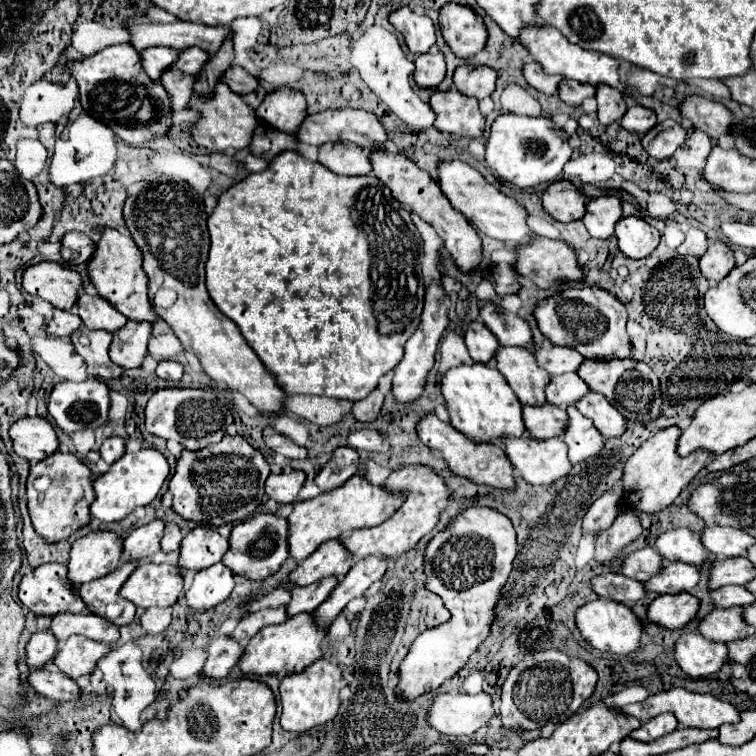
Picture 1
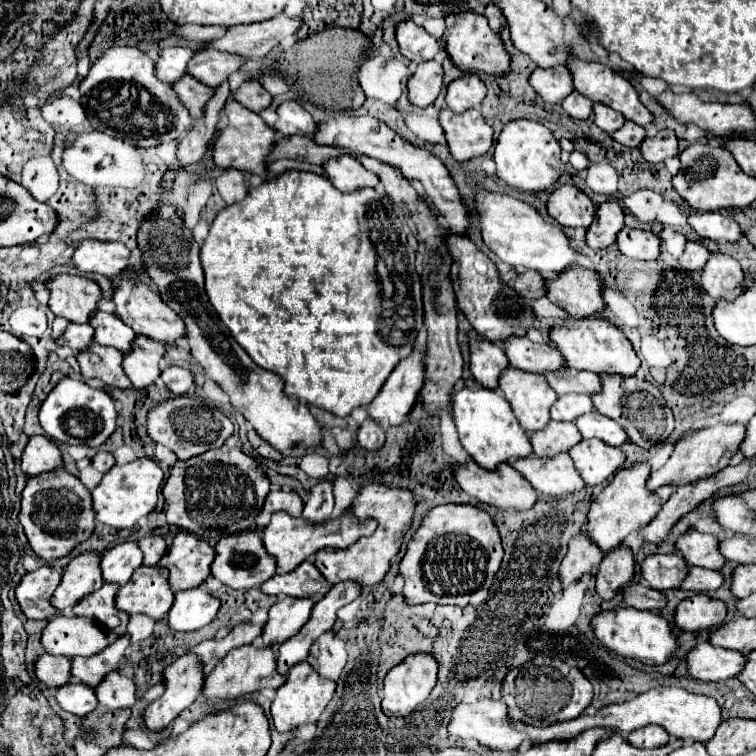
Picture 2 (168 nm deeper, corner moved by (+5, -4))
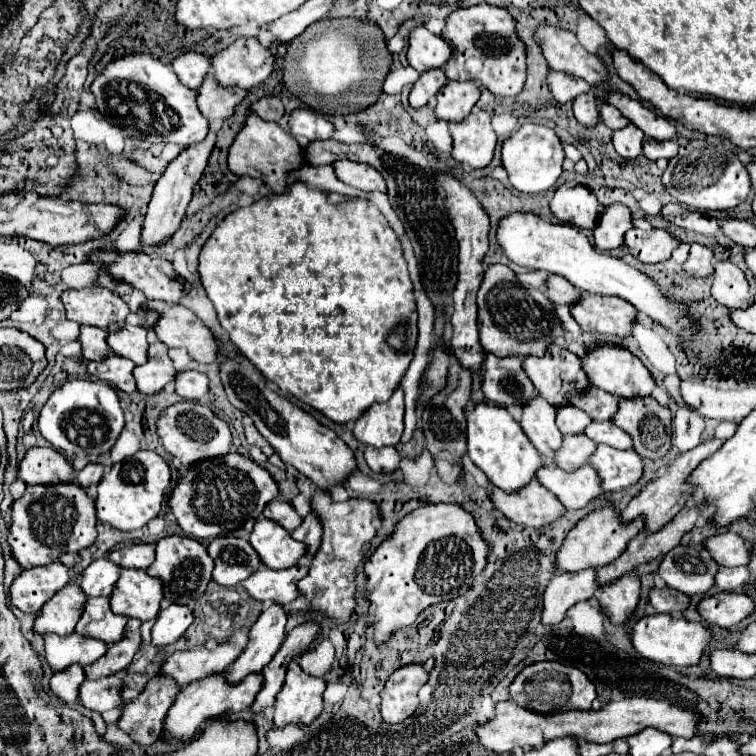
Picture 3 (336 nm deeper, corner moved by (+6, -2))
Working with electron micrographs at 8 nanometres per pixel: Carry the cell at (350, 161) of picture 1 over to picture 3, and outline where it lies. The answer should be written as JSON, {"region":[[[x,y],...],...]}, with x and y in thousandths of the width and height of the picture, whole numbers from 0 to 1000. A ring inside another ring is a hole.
{"region":[[[452,210],[452,213],[444,213],[439,221],[444,234],[463,247],[471,247],[479,253],[511,253],[508,234],[484,216]]]}

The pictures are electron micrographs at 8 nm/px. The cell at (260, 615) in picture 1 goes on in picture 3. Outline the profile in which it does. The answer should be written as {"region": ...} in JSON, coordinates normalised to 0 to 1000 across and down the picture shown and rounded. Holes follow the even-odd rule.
{"region":[[[291,851],[286,858],[257,856],[249,861],[230,861],[214,882],[214,890],[225,893],[238,909],[262,901],[280,890],[299,888],[320,864],[320,856],[307,851]]]}

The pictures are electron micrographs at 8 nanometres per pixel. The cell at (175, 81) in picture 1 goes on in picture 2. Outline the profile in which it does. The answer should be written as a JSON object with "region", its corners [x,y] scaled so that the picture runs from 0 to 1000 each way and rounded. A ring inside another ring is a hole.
{"region":[[[245,99],[242,104],[237,104],[237,110],[229,110],[229,118],[237,126],[237,131],[242,131],[253,155],[266,157],[269,149],[271,149],[271,136],[282,126],[279,115],[269,112],[263,104],[258,104],[253,99]]]}

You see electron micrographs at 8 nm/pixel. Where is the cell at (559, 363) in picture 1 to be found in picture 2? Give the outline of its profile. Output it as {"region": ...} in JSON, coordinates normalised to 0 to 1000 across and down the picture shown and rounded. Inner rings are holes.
{"region":[[[731,491],[724,496],[724,507],[731,512],[737,522],[750,522],[750,520],[769,520],[769,522],[790,522],[795,520],[795,501],[787,493],[779,491]]]}

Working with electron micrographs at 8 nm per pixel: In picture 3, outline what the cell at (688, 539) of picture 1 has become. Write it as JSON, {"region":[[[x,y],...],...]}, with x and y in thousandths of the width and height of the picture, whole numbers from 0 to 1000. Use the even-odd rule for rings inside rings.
{"region":[[[952,705],[931,713],[931,726],[944,734],[944,742],[955,750],[979,750],[992,739],[989,718],[974,705]]]}

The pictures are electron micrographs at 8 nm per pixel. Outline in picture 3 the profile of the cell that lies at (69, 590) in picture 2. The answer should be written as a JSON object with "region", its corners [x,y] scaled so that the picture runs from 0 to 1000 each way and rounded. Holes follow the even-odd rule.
{"region":[[[95,761],[93,763],[93,774],[87,774],[87,779],[77,782],[53,808],[45,835],[53,840],[61,837],[77,837],[77,840],[87,840],[95,837],[101,829],[101,821],[106,819],[108,808],[111,808],[111,798],[114,798],[114,787],[108,784],[108,779],[103,779],[103,763],[106,761]]]}

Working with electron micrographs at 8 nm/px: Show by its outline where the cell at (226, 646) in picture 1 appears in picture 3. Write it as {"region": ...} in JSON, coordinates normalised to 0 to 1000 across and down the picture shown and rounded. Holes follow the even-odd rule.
{"region":[[[204,893],[193,911],[164,935],[156,962],[164,964],[183,985],[198,985],[212,975],[214,951],[225,940],[230,922],[238,917],[230,901],[214,901]]]}

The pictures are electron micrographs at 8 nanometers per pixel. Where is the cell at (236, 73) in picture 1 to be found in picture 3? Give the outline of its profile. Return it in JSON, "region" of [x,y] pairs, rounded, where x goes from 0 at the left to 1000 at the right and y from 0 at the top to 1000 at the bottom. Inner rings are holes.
{"region":[[[352,126],[352,128],[347,128],[347,131],[341,131],[339,136],[333,136],[333,142],[331,142],[336,149],[341,149],[347,157],[352,157],[352,160],[368,160],[373,152],[376,152],[376,139],[373,139],[373,134],[368,131],[368,128],[357,128],[357,126]]]}

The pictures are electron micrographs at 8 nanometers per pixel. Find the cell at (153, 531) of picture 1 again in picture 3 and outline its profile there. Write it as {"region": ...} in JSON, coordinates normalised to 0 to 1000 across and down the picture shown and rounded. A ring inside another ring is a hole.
{"region":[[[143,737],[122,742],[108,758],[111,784],[116,790],[130,790],[130,787],[146,790],[153,769],[156,769],[159,755],[161,755],[161,750],[151,747],[151,742],[146,742]]]}

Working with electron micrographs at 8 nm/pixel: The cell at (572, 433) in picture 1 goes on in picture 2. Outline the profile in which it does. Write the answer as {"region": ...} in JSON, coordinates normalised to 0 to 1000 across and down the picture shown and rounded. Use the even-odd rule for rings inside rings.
{"region":[[[795,581],[771,583],[766,591],[758,591],[753,602],[776,642],[795,642],[827,612],[824,597],[798,586]]]}

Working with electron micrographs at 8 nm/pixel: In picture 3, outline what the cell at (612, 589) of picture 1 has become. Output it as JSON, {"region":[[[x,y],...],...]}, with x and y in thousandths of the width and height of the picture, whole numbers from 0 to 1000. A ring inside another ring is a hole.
{"region":[[[868,776],[868,779],[860,779],[857,795],[868,806],[868,811],[902,813],[902,808],[910,803],[913,790],[899,784],[899,782],[892,782],[886,776],[873,776],[873,779]]]}

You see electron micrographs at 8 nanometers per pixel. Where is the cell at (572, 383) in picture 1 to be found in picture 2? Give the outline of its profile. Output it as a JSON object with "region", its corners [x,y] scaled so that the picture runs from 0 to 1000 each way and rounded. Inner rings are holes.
{"region":[[[745,522],[737,528],[734,538],[729,538],[729,554],[758,560],[763,552],[779,546],[782,541],[784,533],[776,528],[776,522]]]}

